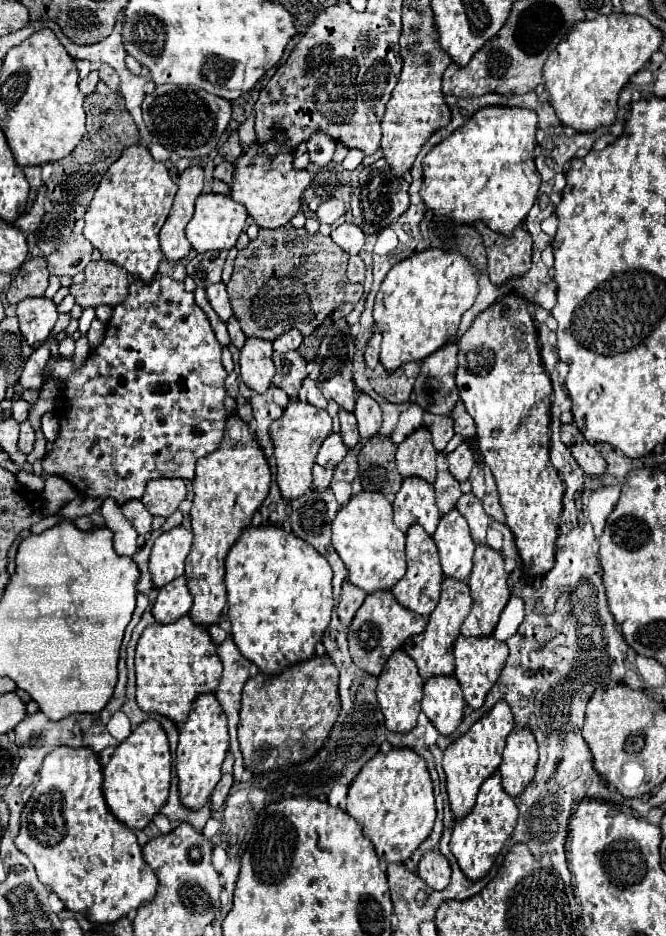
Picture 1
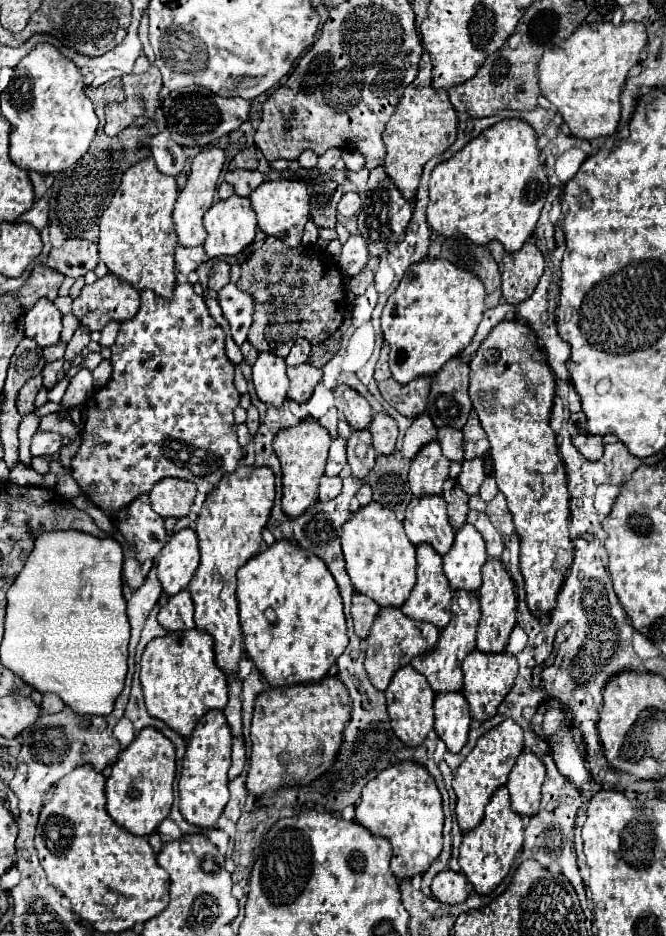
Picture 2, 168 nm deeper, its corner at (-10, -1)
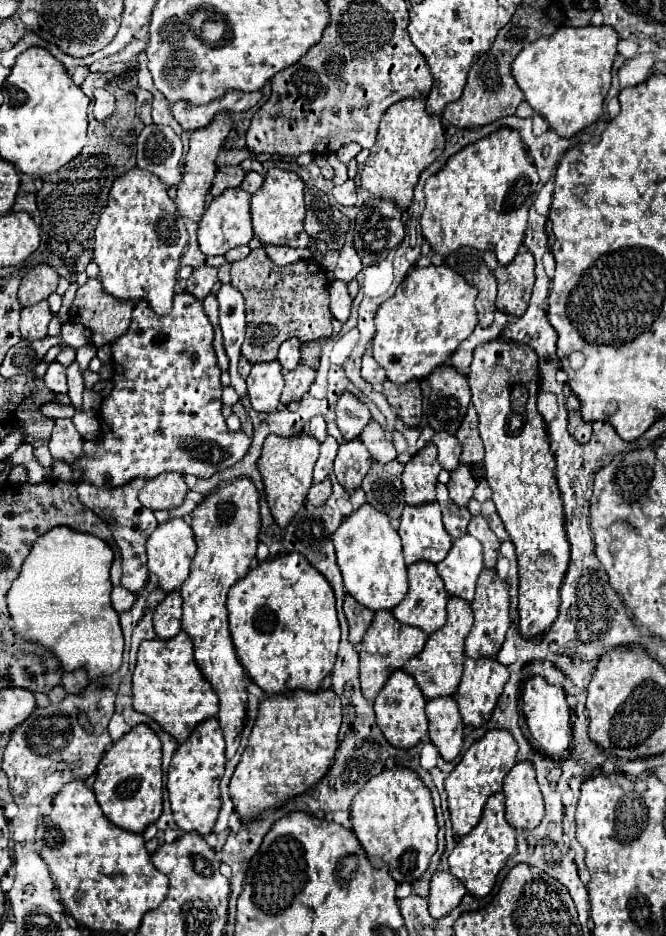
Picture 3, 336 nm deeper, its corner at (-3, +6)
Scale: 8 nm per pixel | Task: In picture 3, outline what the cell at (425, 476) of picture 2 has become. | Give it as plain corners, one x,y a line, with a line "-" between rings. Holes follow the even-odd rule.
427,442
411,460
405,464
403,470
403,490
405,502
419,506
425,502
435,500
435,484
441,472
441,464
437,460
437,448
433,442

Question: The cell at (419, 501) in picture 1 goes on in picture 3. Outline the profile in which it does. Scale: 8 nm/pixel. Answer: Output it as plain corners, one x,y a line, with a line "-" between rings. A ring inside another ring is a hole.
429,502
423,506
407,504
399,518
399,536
403,540
407,564
417,560
437,564
451,548
451,536
447,536
447,530
441,522
439,502

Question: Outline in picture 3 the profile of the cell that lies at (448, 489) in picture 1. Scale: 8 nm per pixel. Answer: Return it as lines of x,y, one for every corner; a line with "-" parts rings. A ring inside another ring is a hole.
441,482
437,484
437,502
441,504
443,524
445,524
445,530
451,534
451,538
455,540
457,536
463,536
467,532
467,524
471,520
469,510
461,508
461,506
455,506
453,500
449,498
447,486
441,484

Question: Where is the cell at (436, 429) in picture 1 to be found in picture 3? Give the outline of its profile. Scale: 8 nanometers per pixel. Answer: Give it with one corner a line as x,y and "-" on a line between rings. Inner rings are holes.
435,432
431,442
439,448
441,466
451,472
459,464
459,454
461,454
459,440
453,434
449,434
449,432

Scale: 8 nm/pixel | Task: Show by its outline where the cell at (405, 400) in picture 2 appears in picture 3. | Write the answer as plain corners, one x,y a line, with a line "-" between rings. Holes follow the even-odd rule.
389,380
383,382
383,394
389,400
389,404
395,408
395,414
407,424
417,426
421,420
423,410
423,394
421,394
421,382
411,380
407,384
393,384

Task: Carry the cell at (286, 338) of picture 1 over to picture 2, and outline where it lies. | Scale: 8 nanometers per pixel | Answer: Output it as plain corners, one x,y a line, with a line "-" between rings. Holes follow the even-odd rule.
298,339
294,343
294,347
290,349
290,355
286,357
286,365
288,367
294,367
294,365
302,365
308,361
308,355
310,355
310,343
306,339

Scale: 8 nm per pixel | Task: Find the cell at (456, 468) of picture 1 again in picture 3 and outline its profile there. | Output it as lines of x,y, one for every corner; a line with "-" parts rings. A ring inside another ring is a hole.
459,464
449,478
449,496
457,506
467,506
469,498
473,496
473,490
477,486
477,480
471,476
471,470
467,464

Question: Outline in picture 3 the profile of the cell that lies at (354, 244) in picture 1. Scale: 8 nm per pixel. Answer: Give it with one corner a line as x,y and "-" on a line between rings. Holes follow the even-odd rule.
347,242
347,244
341,248
339,262
337,262
335,270
333,270
333,276
335,276
337,280
349,282
349,280
353,280
353,278
359,274
361,268
363,268
363,266
361,266
361,258
359,258
357,250
353,248
353,244

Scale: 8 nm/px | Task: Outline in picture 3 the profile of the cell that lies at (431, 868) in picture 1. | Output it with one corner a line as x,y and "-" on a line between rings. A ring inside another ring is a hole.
437,870
431,876
431,892
429,892
429,912
433,918
441,918
449,914
461,898
467,894
463,882
459,882
451,872

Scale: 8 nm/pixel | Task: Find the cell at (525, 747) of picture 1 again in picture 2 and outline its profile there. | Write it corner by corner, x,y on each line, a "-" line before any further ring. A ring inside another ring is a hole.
522,753
510,771
508,791
512,809
522,817
532,817
540,811
540,787
546,775
544,763
534,753

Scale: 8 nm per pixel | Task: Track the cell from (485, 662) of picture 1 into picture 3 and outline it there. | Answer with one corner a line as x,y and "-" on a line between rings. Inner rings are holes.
465,658
457,704
467,726
481,726
491,718
497,698
509,680
509,670
495,658

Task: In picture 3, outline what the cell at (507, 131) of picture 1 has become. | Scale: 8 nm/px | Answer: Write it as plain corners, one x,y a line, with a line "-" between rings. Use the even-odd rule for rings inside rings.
499,128
483,140
467,144
425,182
425,210
421,230
439,256
459,246
493,250
501,264
509,264
521,248
527,214
537,198
539,174
527,158
519,130

